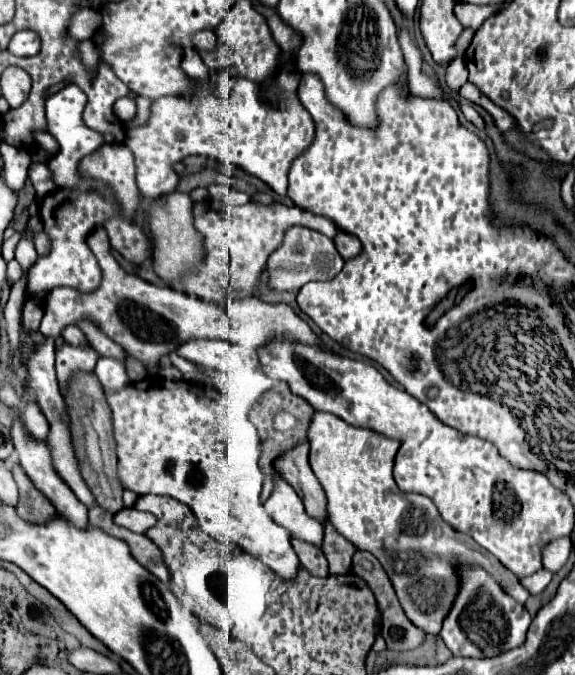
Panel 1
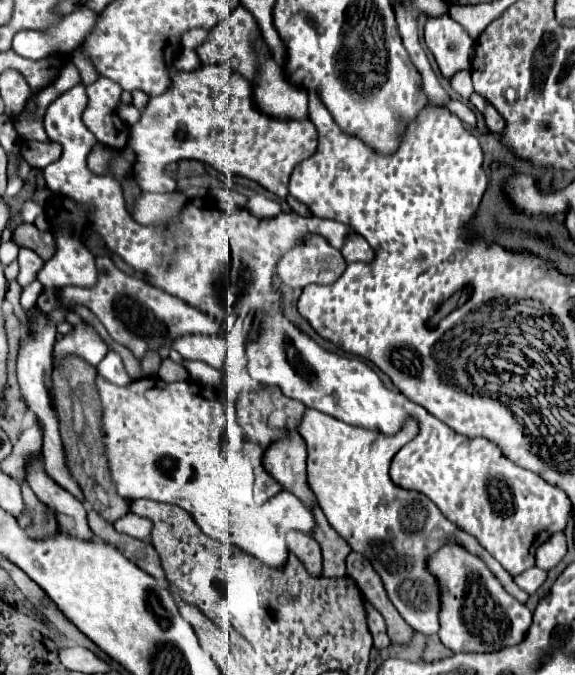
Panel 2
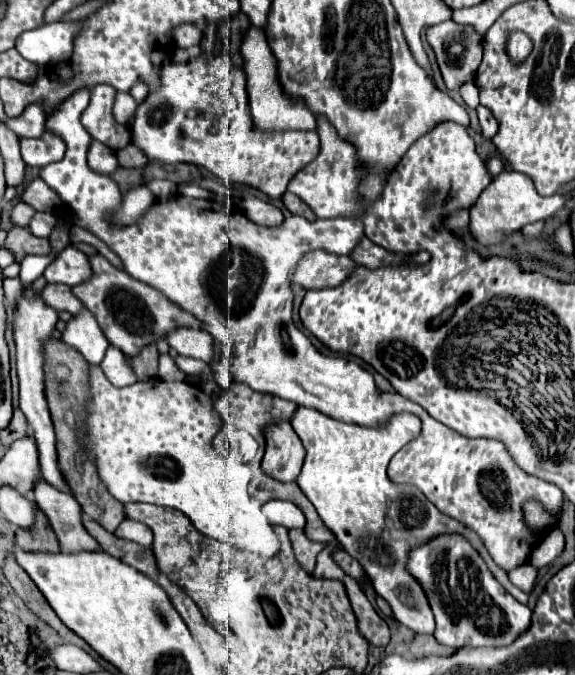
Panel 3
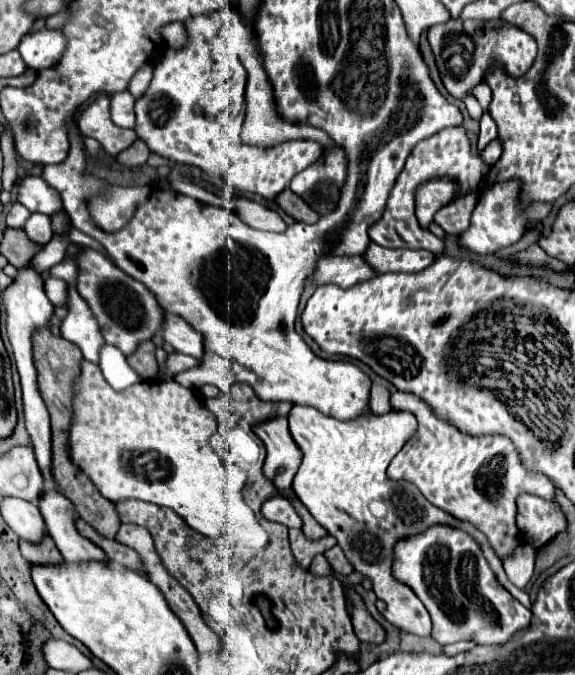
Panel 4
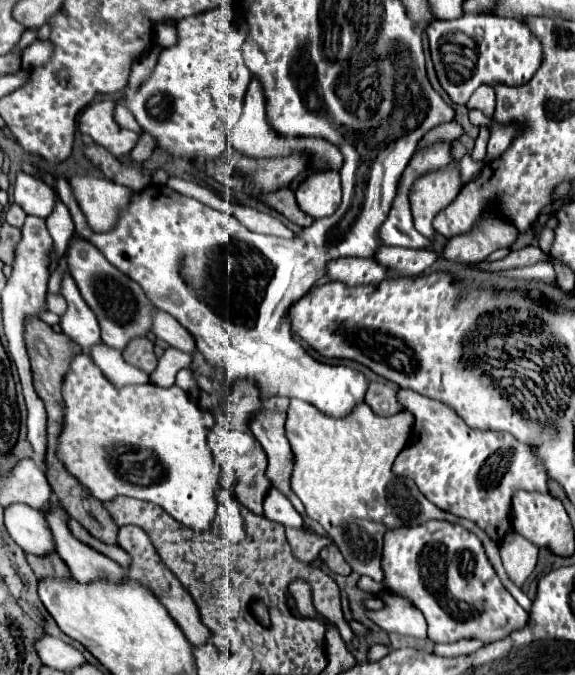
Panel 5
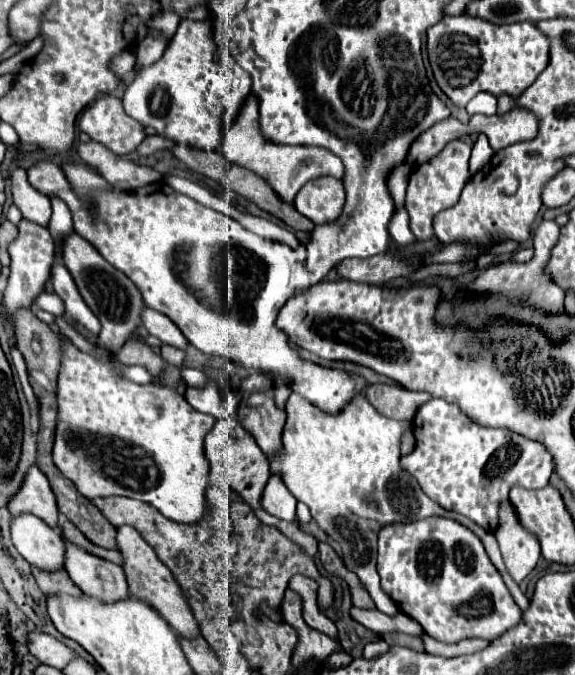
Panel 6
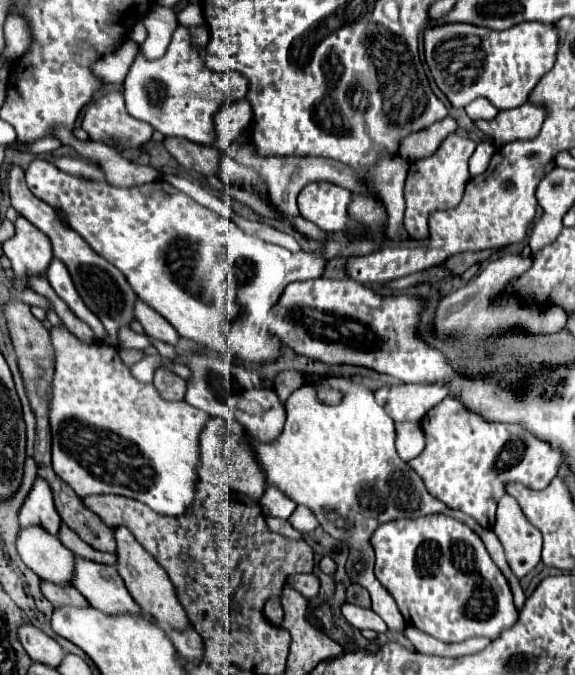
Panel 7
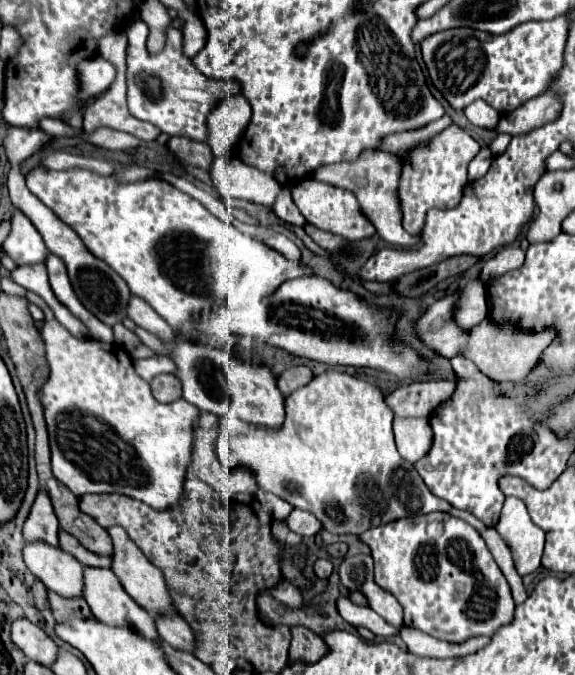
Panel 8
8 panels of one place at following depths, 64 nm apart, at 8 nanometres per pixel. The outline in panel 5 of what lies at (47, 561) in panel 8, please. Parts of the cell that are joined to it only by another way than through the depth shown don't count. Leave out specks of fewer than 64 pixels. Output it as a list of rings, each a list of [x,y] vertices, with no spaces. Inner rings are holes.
[[[14,504],[6,508],[6,528],[12,540],[26,552],[36,556],[46,556],[48,552],[56,552],[56,544],[50,532],[46,518],[26,504]]]

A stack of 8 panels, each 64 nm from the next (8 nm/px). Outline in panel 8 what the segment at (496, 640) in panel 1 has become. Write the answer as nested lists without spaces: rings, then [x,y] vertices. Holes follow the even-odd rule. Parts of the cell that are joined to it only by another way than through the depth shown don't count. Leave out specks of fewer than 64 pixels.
[[[424,514],[414,518],[400,518],[378,528],[370,528],[358,536],[368,544],[374,558],[374,582],[390,592],[404,608],[404,626],[418,628],[438,640],[464,642],[472,636],[492,636],[496,628],[514,618],[514,600],[500,568],[496,568],[482,536],[450,514]]]

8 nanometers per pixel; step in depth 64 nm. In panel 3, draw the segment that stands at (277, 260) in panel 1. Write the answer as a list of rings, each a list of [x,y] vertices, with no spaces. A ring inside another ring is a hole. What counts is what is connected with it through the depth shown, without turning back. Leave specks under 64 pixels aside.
[[[318,250],[318,252],[306,254],[300,260],[292,278],[296,284],[304,286],[306,290],[340,286],[342,280],[346,280],[356,266],[358,264],[350,256],[336,256],[336,254]]]

